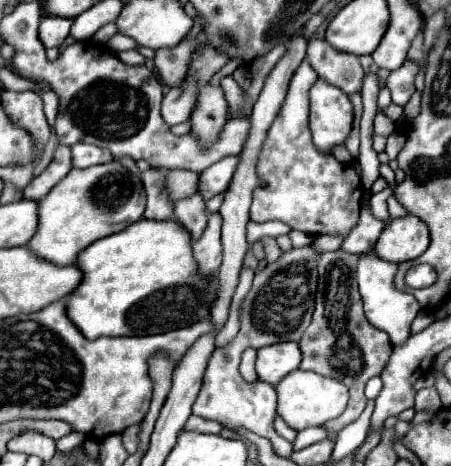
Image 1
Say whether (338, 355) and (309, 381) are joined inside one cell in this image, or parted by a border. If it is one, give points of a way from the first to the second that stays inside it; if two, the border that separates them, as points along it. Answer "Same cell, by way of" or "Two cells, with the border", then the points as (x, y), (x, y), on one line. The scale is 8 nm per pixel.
Two cells, with the border (299, 369), (335, 378), (344, 384), (345, 387), (348, 387), (349, 402), (347, 408), (336, 419), (322, 424), (322, 427)

